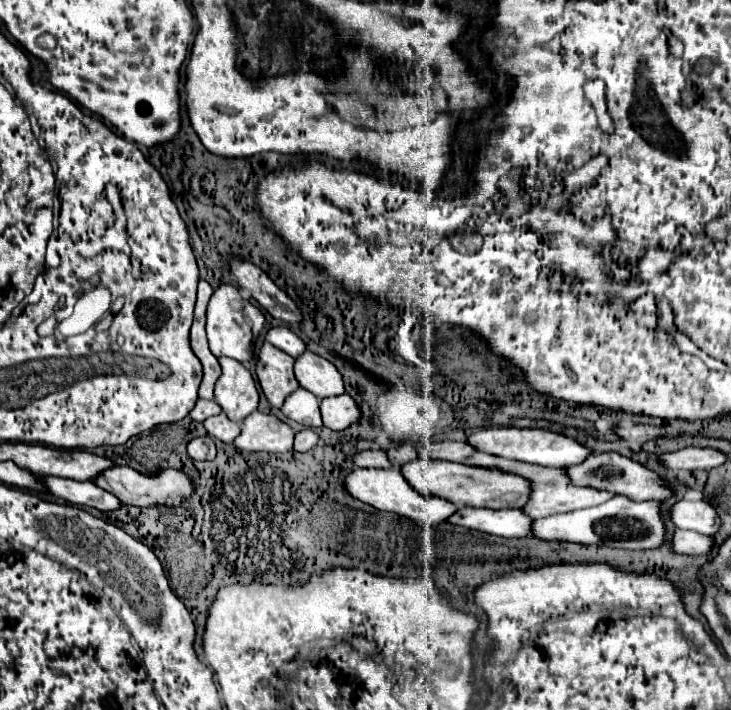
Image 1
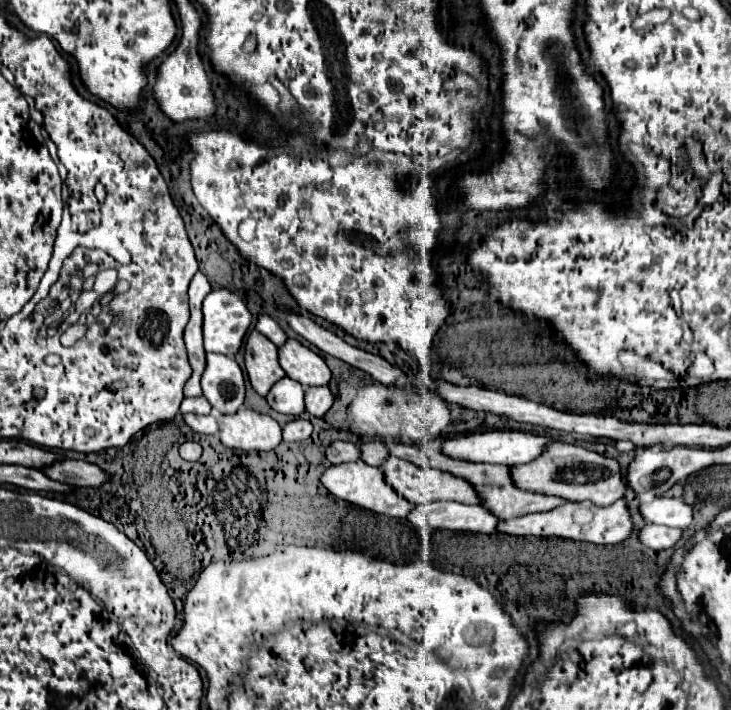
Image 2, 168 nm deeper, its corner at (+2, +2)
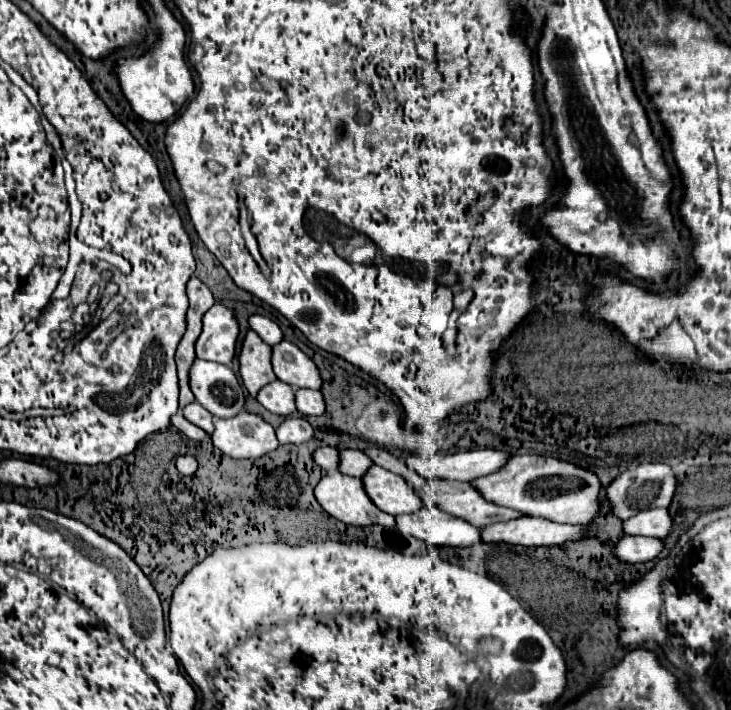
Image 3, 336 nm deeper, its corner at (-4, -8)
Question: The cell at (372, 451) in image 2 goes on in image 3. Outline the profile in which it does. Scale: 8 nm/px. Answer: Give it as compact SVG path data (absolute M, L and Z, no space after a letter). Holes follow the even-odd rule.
M339 450L337 472L359 478L363 476L363 472L367 472L369 466L371 466L371 460L367 460L367 456L363 456L361 450Z

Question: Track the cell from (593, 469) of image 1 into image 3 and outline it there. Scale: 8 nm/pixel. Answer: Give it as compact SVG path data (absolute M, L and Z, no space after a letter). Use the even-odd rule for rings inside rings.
M513 456L497 472L471 480L469 484L491 504L513 508L523 516L545 518L559 524L587 524L599 512L599 478L575 464L547 456Z

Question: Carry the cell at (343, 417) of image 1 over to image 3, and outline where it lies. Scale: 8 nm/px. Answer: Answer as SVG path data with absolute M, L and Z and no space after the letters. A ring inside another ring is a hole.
M297 390L295 392L295 406L297 412L301 412L303 416L321 416L325 412L325 402L319 390Z

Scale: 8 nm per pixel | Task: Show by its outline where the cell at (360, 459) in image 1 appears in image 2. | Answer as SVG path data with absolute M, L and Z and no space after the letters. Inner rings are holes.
M333 442L327 446L325 456L331 464L343 464L343 462L357 462L361 460L361 450L357 444L351 442Z

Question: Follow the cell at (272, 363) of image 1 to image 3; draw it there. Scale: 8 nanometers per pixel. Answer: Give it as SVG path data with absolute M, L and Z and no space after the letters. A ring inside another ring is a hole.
M247 330L239 352L239 374L243 386L251 396L257 396L263 384L275 380L269 354L271 346L263 344L263 340L259 340L259 336L253 330Z

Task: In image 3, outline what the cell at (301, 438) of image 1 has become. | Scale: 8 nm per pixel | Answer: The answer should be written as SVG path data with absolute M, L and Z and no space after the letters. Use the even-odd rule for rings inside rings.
M289 416L277 428L279 444L303 444L313 436L313 426L303 416Z

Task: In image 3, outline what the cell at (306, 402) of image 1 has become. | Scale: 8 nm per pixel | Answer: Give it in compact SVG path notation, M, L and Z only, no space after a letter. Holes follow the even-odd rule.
M281 380L265 384L257 392L257 400L261 406L265 406L273 414L281 416L291 416L295 412L295 396L293 388L289 384L283 384Z

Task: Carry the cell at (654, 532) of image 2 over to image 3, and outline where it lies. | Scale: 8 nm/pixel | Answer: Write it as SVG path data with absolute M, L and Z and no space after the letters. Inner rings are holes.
M621 536L613 546L615 558L621 562L649 562L659 556L663 550L663 542L659 538L643 538L643 536Z

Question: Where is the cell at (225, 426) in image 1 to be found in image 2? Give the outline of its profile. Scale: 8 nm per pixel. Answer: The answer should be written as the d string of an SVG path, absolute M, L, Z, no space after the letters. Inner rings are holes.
M185 414L185 422L199 434L219 434L219 418L209 416L197 416L197 414Z

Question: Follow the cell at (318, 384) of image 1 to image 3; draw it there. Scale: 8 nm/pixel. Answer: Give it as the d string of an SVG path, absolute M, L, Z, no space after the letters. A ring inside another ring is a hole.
M283 340L271 348L271 364L275 376L291 388L321 388L321 376L311 358L307 358L295 344Z

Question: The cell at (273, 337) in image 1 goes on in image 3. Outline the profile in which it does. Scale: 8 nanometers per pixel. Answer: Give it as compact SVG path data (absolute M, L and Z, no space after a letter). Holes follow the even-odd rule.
M251 316L249 318L249 326L261 336L261 340L263 342L267 342L269 346L273 346L273 344L279 344L279 340L283 340L283 334L281 334L281 330L279 330L279 326L273 322L273 320L269 320L269 318L265 318L265 316Z

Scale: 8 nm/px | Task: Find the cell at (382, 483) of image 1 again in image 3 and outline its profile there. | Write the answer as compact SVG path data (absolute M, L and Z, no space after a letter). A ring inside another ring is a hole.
M337 472L327 474L315 486L315 498L321 508L335 520L349 526L371 526L379 524L383 528L393 528L395 518L381 512L363 492L359 478L339 476Z

